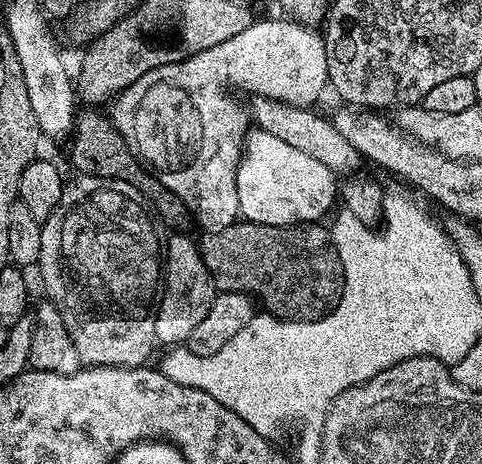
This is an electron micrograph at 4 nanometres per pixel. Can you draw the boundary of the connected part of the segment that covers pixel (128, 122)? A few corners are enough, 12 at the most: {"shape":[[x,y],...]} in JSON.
{"shape":[[289,18],[132,82],[114,126],[208,232],[240,216],[249,94],[314,106],[325,39]]}

